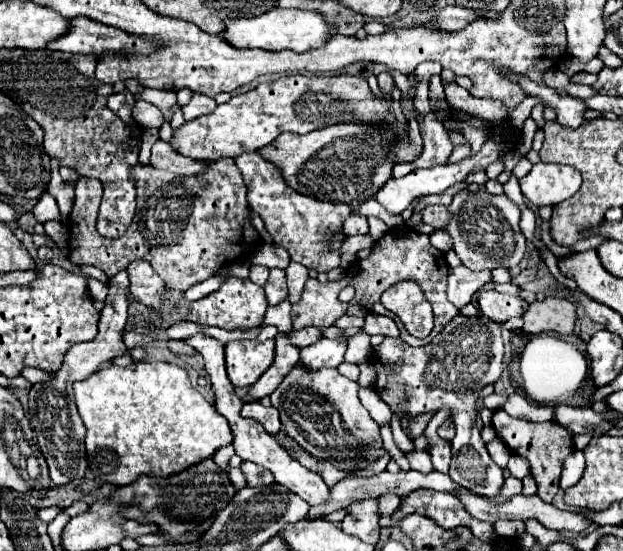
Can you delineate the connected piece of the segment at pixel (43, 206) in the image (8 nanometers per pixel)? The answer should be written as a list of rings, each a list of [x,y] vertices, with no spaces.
[[[47,191],[41,195],[41,199],[37,201],[37,205],[33,207],[33,215],[35,215],[35,219],[37,219],[39,223],[45,223],[45,221],[49,221],[49,219],[59,219],[59,221],[63,221],[63,219],[59,217],[59,207],[57,207],[55,197],[49,195]]]

